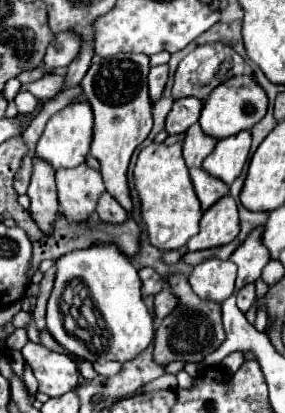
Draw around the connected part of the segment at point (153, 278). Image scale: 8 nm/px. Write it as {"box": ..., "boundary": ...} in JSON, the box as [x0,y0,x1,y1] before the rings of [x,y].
{"box":[140,268,164,296],"boundary":[[[142,268],[140,280],[142,280],[142,296],[156,296],[164,288],[164,280],[152,268]]]}

